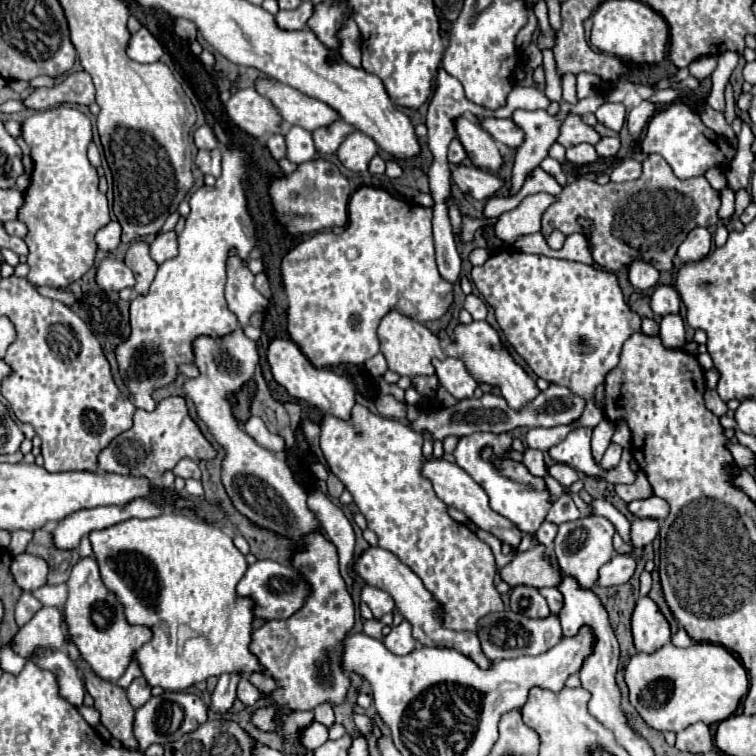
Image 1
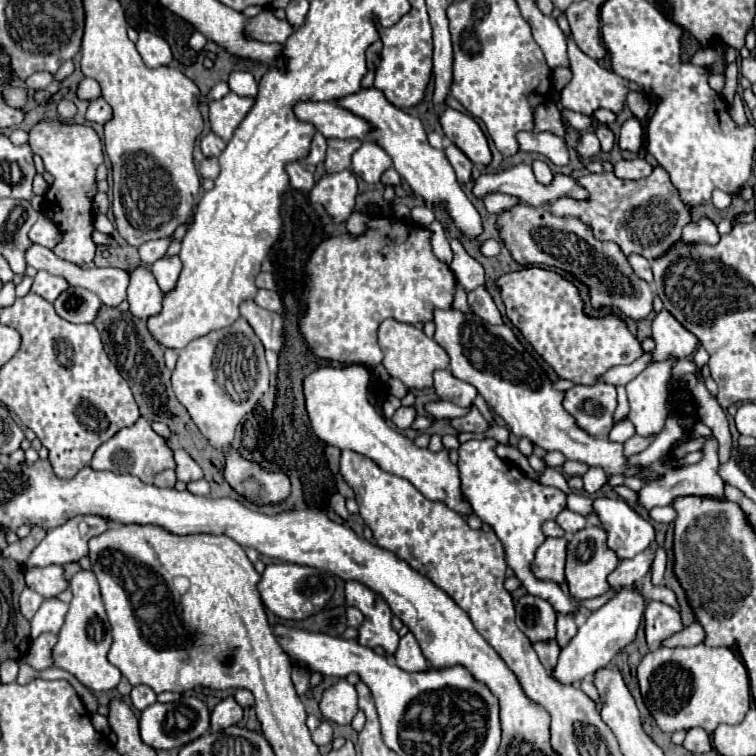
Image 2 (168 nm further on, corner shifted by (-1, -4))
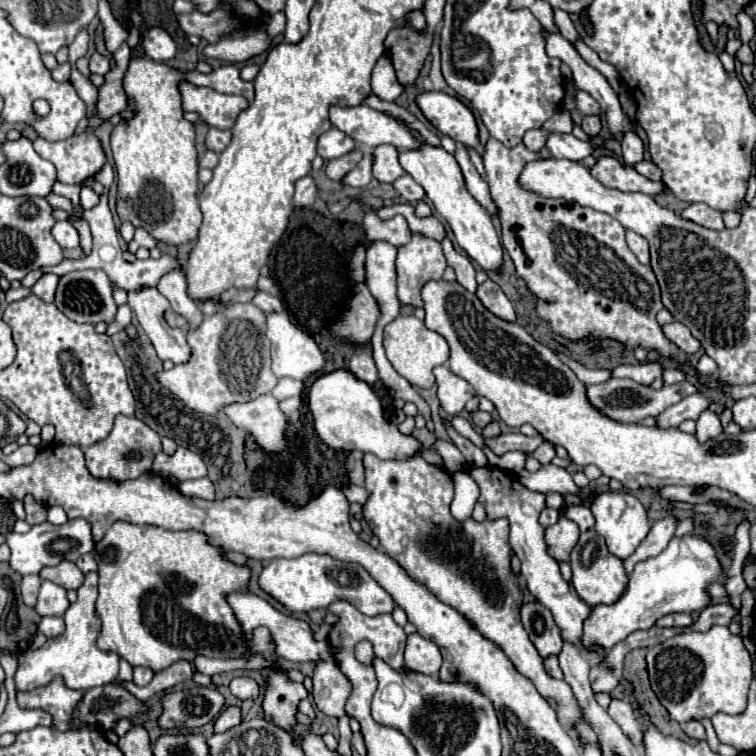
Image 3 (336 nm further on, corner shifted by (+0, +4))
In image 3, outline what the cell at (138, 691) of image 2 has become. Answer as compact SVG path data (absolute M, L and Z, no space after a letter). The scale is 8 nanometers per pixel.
M144 666L134 668L134 684L138 686L146 686L152 680L152 676L154 676L154 670L150 668L144 668Z

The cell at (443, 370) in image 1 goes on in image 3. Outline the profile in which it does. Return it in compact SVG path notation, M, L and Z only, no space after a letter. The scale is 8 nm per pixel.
M436 366L434 376L436 376L436 384L438 384L440 406L452 416L460 414L464 410L466 402L474 396L474 388L460 376L452 374L448 370L448 366Z

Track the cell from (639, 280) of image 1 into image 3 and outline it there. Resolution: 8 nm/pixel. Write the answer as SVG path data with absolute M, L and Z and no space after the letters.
M626 230L626 242L628 242L630 250L636 254L636 258L642 264L650 264L650 254L648 254L648 242L646 242L646 238L642 238L634 230Z

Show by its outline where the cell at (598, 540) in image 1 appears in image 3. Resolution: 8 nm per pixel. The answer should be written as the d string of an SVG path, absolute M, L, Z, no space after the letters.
M594 528L580 536L578 544L572 550L570 564L572 564L572 586L576 588L578 596L588 606L614 604L624 594L624 590L628 586L628 574L626 574L626 570L622 566L622 560L608 552L604 538Z

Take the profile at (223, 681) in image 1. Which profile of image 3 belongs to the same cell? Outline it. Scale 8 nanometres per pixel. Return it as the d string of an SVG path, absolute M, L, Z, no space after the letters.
M228 706L218 718L216 718L216 724L214 724L214 732L220 734L220 732L226 732L234 726L240 724L240 708L236 706Z

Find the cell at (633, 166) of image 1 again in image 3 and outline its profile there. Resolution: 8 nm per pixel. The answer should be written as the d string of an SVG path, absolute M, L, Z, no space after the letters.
M640 162L640 164L634 166L634 170L636 170L638 174L642 174L644 178L648 178L648 180L662 182L662 172L658 170L658 166L656 166L654 162Z

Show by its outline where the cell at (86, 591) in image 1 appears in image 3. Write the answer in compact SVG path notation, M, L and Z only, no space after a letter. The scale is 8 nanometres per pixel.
M90 572L78 590L78 600L70 604L64 614L66 630L60 636L50 638L44 646L36 650L26 650L18 656L18 670L14 674L16 692L34 690L38 686L50 684L56 676L62 676L64 684L72 690L88 690L94 686L104 686L118 676L118 654L96 648L96 638L100 634L100 622L94 614L94 602L98 596L98 574Z

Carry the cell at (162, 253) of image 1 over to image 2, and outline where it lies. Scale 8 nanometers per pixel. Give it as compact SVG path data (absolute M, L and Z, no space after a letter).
M163 256L163 258L159 258L157 262L153 262L149 268L151 268L151 272L155 274L159 288L161 288L163 292L169 292L169 290L175 286L177 276L179 276L179 272L181 272L181 260L179 260L177 256L171 256L171 258L165 258L165 256Z

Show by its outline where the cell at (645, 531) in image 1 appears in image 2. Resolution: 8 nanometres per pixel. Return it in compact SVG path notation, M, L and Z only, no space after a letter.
M595 498L595 512L607 530L609 548L623 560L647 550L655 540L651 522L641 518L621 500Z

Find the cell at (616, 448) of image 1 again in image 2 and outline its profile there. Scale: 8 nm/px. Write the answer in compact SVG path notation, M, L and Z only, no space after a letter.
M635 434L635 436L631 436L627 442L623 442L623 452L625 452L627 456L633 456L633 454L637 454L637 452L645 450L651 442L653 442L653 436L643 438L643 436Z

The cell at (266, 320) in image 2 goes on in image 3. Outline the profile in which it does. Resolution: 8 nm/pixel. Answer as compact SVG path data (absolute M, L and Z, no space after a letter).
M274 312L274 314L268 314L266 318L268 318L268 338L272 342L272 372L278 378L288 376L294 380L306 380L308 376L318 374L326 366L326 356L316 344L316 340L308 332L296 328L290 322L286 312L280 312L280 314Z

